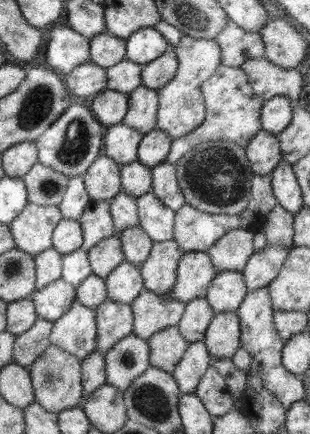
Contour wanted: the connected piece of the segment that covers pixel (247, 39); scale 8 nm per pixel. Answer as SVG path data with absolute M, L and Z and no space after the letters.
M227 20L213 40L220 48L220 61L225 66L240 68L246 60L264 56L264 46L258 32L247 32Z

